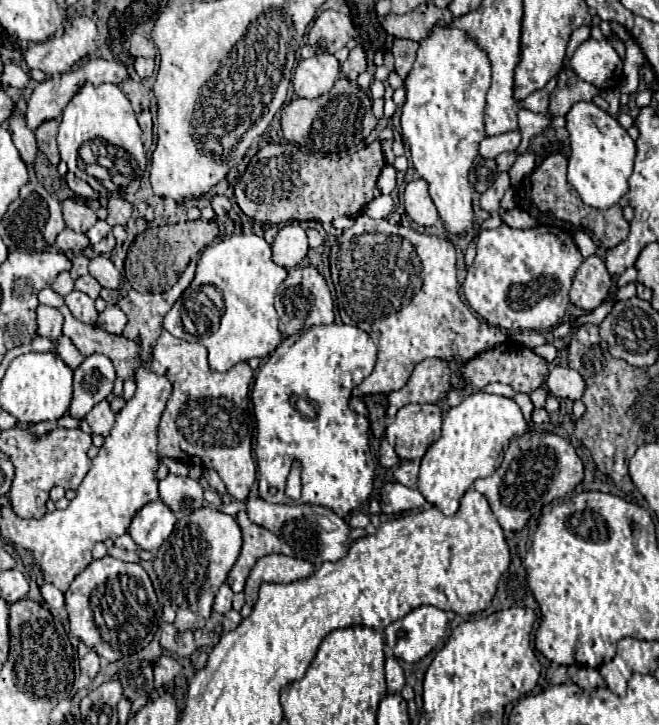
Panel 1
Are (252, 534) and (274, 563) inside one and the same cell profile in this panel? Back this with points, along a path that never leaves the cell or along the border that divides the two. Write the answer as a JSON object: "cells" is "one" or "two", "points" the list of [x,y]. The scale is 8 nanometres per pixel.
{"cells":"two","points":[[243,593],[247,578],[257,560],[269,554],[284,554],[285,556],[296,557]]}

